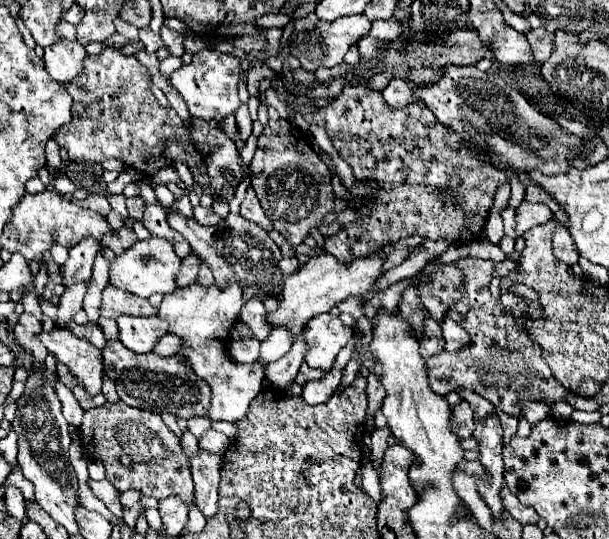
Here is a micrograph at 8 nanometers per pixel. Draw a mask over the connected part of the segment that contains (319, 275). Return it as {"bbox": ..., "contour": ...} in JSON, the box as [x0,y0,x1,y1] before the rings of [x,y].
{"bbox":[267,250,383,338],"contour":[[[379,250],[373,256],[355,258],[353,262],[339,262],[335,256],[319,252],[317,256],[309,258],[307,264],[303,264],[299,270],[295,270],[291,276],[283,280],[279,310],[271,312],[267,320],[273,326],[289,326],[293,336],[297,338],[297,334],[305,328],[307,320],[311,320],[313,316],[329,312],[333,306],[337,306],[341,300],[349,296],[365,296],[383,276],[383,260],[383,250]]]}

